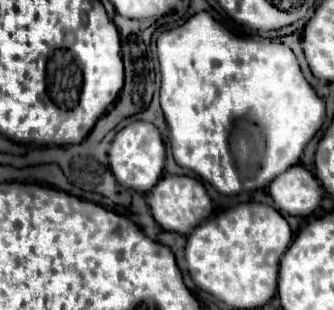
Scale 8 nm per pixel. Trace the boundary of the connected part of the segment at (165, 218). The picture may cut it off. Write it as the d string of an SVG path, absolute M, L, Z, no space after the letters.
M164 175L148 193L148 205L154 219L164 231L176 231L180 235L190 235L190 231L212 213L212 201L204 185L198 179L184 175Z

